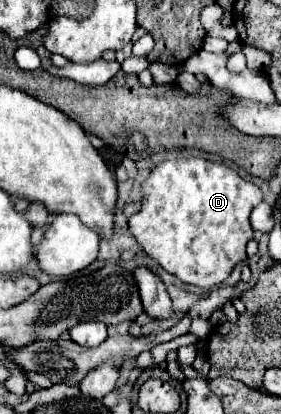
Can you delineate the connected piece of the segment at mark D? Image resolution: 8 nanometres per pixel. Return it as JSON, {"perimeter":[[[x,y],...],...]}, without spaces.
{"perimeter":[[[178,157],[158,163],[148,179],[140,185],[142,209],[128,219],[130,233],[142,249],[168,273],[176,275],[182,283],[212,289],[222,283],[238,261],[246,257],[246,243],[252,239],[250,211],[262,201],[262,191],[252,181],[242,179],[234,169],[224,163],[208,161],[202,157]]]}

